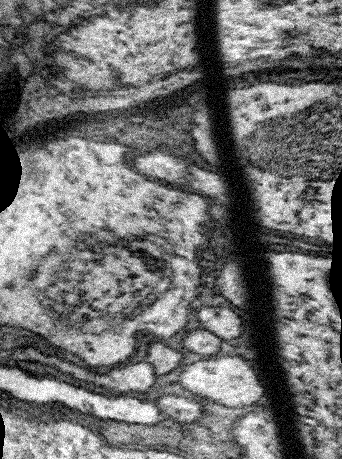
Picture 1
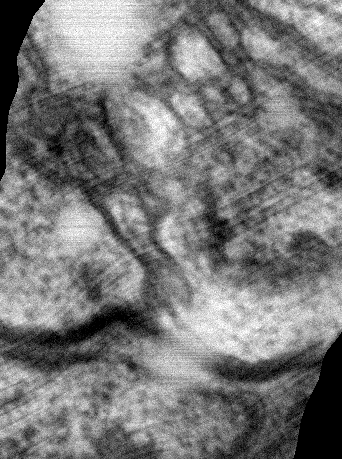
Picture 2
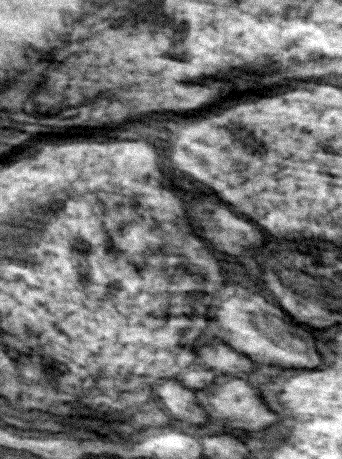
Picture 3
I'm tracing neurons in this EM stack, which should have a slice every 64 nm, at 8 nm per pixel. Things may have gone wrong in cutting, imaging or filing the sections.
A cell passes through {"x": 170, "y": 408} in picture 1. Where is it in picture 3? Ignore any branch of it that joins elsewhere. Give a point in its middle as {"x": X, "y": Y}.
{"x": 221, "y": 448}

